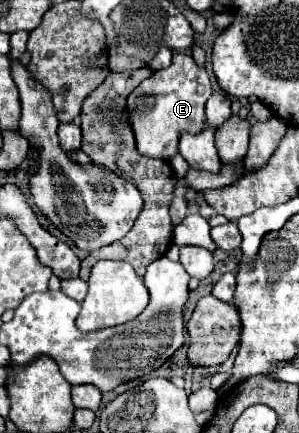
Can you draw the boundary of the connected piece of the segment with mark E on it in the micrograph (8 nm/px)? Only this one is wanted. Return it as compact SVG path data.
M174 52L172 64L166 70L154 72L126 98L126 110L142 156L170 160L178 152L182 132L200 132L206 126L204 104L210 98L210 78L204 68L198 68L190 54Z

